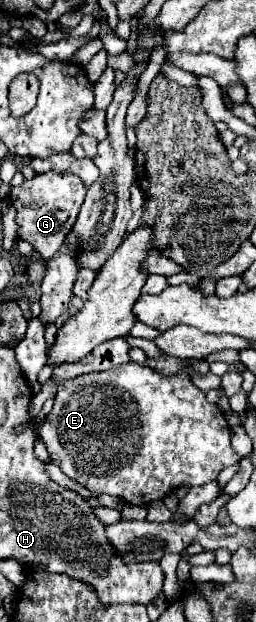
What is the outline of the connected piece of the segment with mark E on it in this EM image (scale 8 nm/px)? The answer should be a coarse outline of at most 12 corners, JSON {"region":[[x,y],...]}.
{"region":[[187,374],[57,386],[37,432],[93,492],[147,506],[239,462]]}

